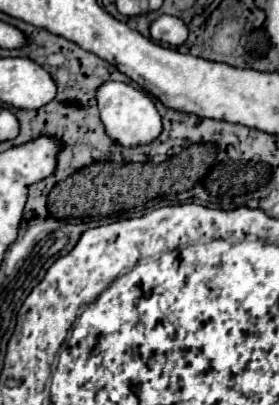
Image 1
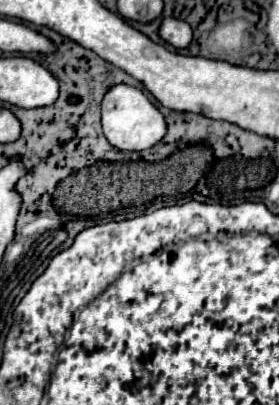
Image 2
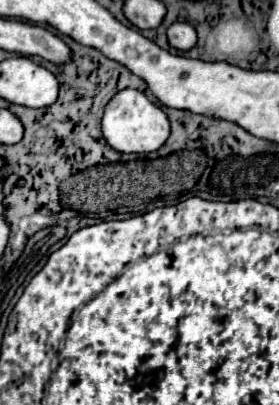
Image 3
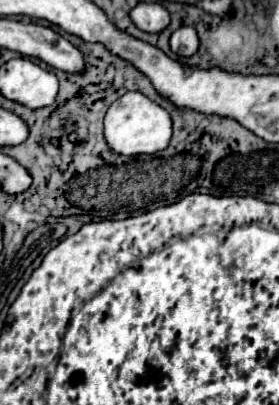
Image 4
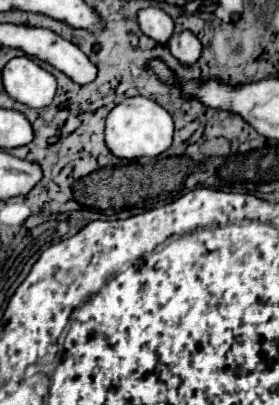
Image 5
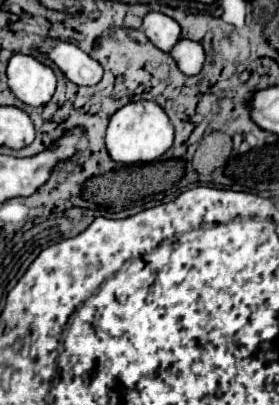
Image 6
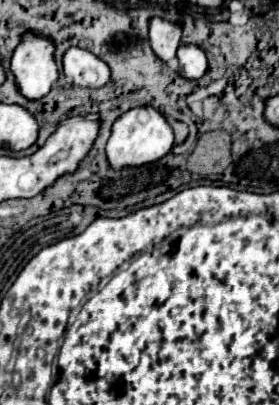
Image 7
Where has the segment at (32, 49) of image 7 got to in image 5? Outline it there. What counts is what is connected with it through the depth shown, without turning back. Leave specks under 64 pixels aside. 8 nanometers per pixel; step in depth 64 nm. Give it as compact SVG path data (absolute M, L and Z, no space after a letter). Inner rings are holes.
M28 56L12 58L2 70L2 78L6 92L30 108L48 106L56 92L56 78Z

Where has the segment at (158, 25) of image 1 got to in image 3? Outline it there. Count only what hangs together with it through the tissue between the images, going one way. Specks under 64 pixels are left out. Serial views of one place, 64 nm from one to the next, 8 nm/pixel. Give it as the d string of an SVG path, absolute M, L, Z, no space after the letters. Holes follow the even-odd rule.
M176 22L168 30L168 42L178 52L188 52L190 48L196 46L196 30L190 24Z

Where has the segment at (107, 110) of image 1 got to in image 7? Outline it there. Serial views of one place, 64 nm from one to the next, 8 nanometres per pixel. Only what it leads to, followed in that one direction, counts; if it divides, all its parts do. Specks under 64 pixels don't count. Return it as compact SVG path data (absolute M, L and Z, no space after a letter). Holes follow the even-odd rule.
M144 106L144 108L128 110L114 122L112 136L106 144L106 154L108 154L110 166L114 170L122 170L128 166L138 168L144 164L158 162L172 150L172 146L174 146L174 132L172 132L170 124L166 124L166 120L160 112L156 112L150 106Z

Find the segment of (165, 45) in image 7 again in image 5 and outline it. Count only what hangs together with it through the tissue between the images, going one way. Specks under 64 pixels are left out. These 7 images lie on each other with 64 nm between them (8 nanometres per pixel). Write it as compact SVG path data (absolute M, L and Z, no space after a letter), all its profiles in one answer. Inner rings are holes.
M160 8L140 10L138 26L146 36L154 38L158 44L168 44L168 40L174 36L174 20Z

